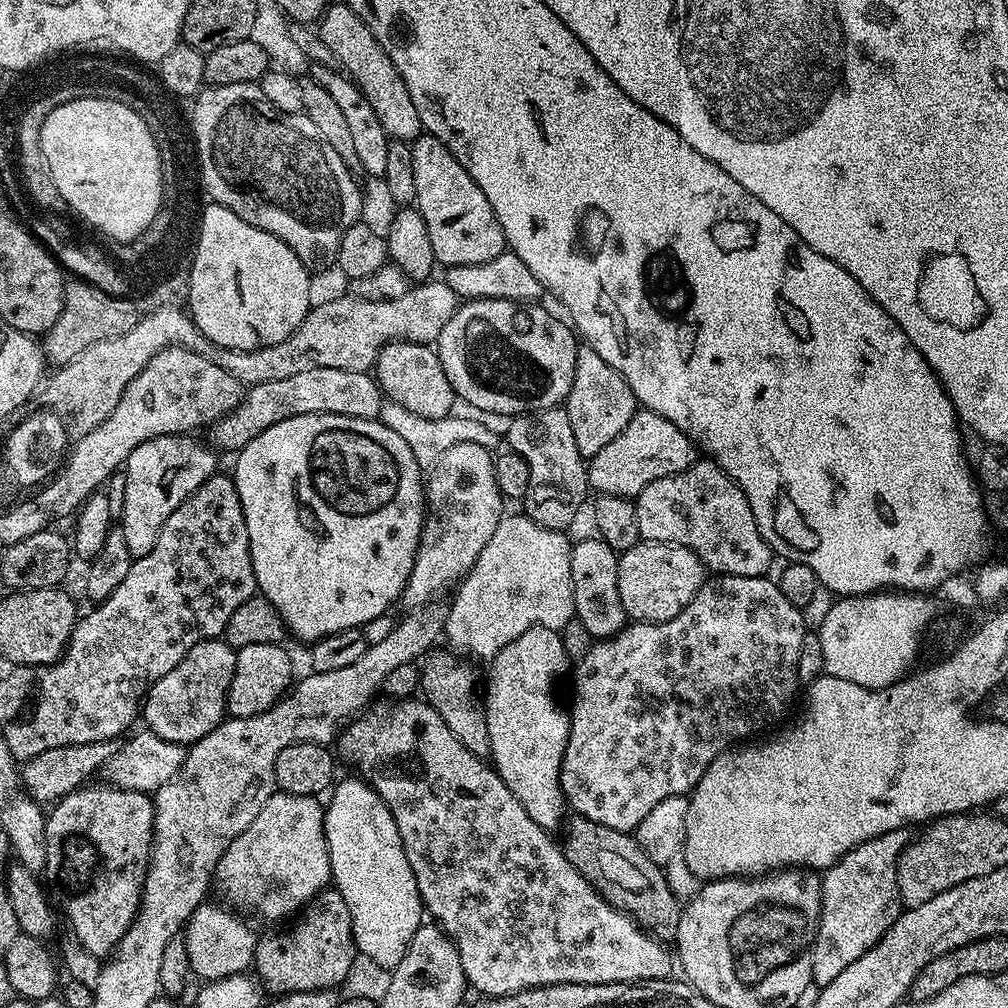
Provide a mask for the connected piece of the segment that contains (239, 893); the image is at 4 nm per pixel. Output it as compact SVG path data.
M279 790L273 792L266 806L258 810L258 818L254 818L248 829L238 834L234 842L230 842L216 867L215 887L220 887L221 894L229 900L227 903L233 909L244 907L245 913L256 911L268 920L280 920L283 916L298 911L303 904L311 905L329 887L332 862L328 852L328 839L324 833L325 809L325 805L314 796L295 796Z

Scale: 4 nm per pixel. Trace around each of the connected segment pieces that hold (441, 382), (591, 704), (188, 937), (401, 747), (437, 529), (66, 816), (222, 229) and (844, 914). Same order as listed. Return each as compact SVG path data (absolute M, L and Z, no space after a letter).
M395 340L386 345L376 359L374 379L387 399L398 402L398 406L406 406L406 410L414 410L414 414L422 414L422 418L453 415L455 408L452 407L458 404L450 378L446 378L446 370L442 370L442 362L427 344Z
M713 575L705 579L704 585L694 594L690 606L674 618L661 624L628 622L615 636L600 638L593 643L592 649L580 661L574 664L576 677L572 680L572 704L570 703L570 734L566 742L566 754L560 767L560 785L564 791L567 807L577 816L590 818L590 822L602 822L610 830L635 833L636 827L662 802L662 798L688 796L696 783L706 774L710 762L728 751L737 742L749 739L751 732L760 732L767 724L772 724L792 704L798 689L798 650L802 650L802 638L805 634L804 613L786 602L779 583L762 576L725 576Z
M211 902L199 904L182 932L193 973L197 977L201 976L201 981L204 982L247 973L256 959L257 933L252 933L252 928L243 920L243 915L224 908Z
M384 698L373 703L341 731L339 744L339 755L344 755L350 763L356 764L357 770L360 771L357 773L386 801L394 814L394 822L404 843L410 868L414 870L414 878L418 882L418 890L427 915L456 943L464 977L473 989L476 987L480 991L481 997L509 996L527 988L541 988L551 984L623 984L633 980L667 980L673 975L673 953L669 949L668 953L664 949L667 947L661 941L645 932L632 917L605 900L604 895L585 876L578 874L576 867L566 858L563 847L548 837L551 836L549 829L538 826L538 822L534 822L534 818L530 818L530 814L522 810L522 802L518 802L518 798L510 794L506 782L502 782L495 767L489 766L481 757L468 750L458 738L454 738L454 734L450 734L450 726L442 722L438 710L434 710L427 699Z
M458 442L458 446L450 446L450 450L446 450L446 454L442 454L442 458L438 458L438 462L427 473L424 529L410 578L404 587L402 604L405 604L405 609L423 608L439 601L447 588L455 589L474 566L478 554L482 554L482 546L486 546L494 530L498 530L498 522L506 512L506 498L498 490L498 478L494 478L495 466L493 453L489 449L474 442Z
M88 782L55 801L47 813L47 871L60 872L70 894L73 935L93 955L104 958L115 949L140 910L144 879L152 857L153 797L146 792Z
M209 203L204 209L204 240L198 242L196 272L190 274L190 288L186 301L187 311L198 330L210 342L230 350L258 350L262 346L274 346L294 330L306 318L308 309L313 307L310 273L304 264L274 234L250 226L238 214L234 214L221 204Z
M908 828L890 830L886 834L878 834L878 838L870 838L862 842L854 850L823 873L820 882L820 921L816 924L816 943L812 946L812 978L817 985L823 986L834 982L850 962L862 958L883 936L894 926L902 911L900 899L900 879L898 878L898 862L900 855L910 843Z

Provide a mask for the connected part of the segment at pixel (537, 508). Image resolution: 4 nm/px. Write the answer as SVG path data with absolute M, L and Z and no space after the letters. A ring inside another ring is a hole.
M567 407L543 408L537 412L521 412L507 421L506 444L526 462L530 470L528 489L522 501L523 515L538 526L546 526L555 532L568 530L576 520L580 507L589 499L590 485L586 457L578 454L574 433L570 431Z

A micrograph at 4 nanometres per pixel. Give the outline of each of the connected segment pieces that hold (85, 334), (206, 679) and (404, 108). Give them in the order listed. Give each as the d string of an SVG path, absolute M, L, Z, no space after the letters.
M69 279L64 286L62 314L58 322L54 322L54 326L50 326L50 330L42 336L45 361L52 366L70 362L78 358L86 346L126 334L136 325L137 319L138 313L131 301L111 296L83 279Z
M217 638L215 640L199 640L192 649L170 670L162 674L158 682L148 689L142 705L142 720L145 720L147 731L158 734L158 738L166 738L166 742L191 746L197 744L210 730L214 730L226 718L228 706L228 691L230 682L234 678L234 666L236 665L237 649L230 647L227 640Z
M342 2L329 3L324 15L318 21L320 40L330 46L330 54L334 54L337 65L360 87L361 94L374 106L374 114L378 114L378 122L382 122L382 130L392 140L411 142L421 135L418 110L410 98L410 90L406 90L406 82L402 74L390 62L390 54L382 50L378 38L368 29L368 24L350 10Z

